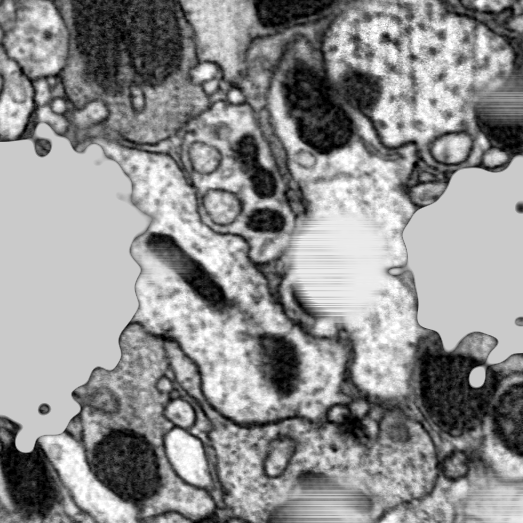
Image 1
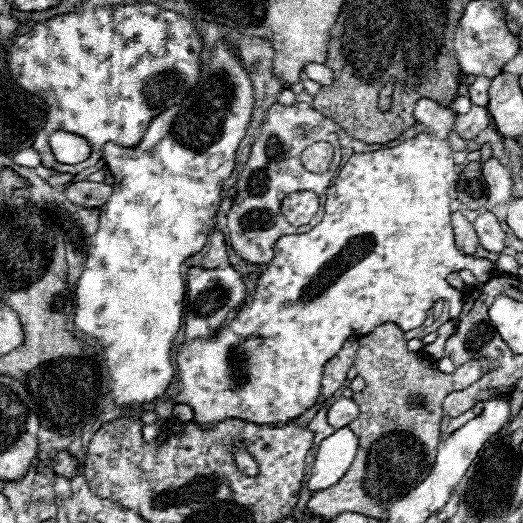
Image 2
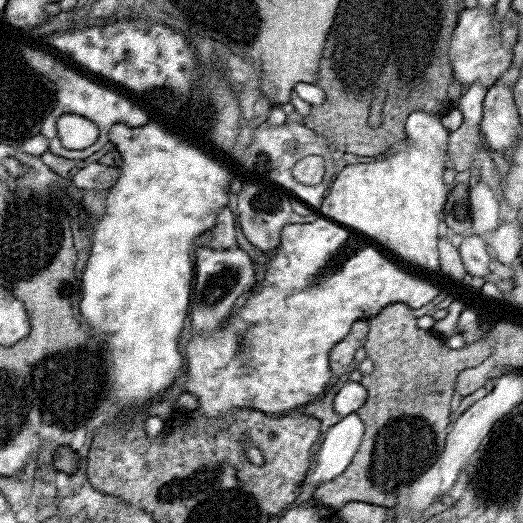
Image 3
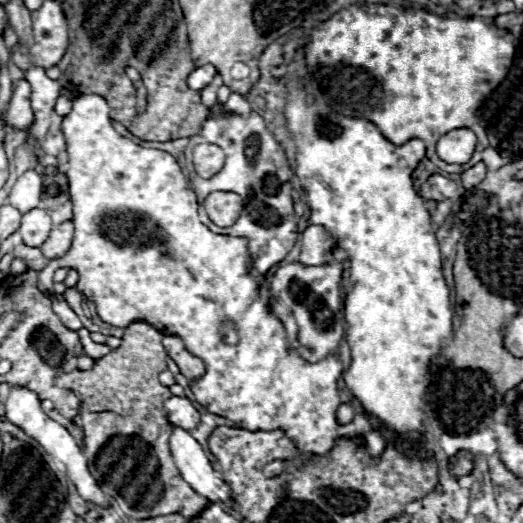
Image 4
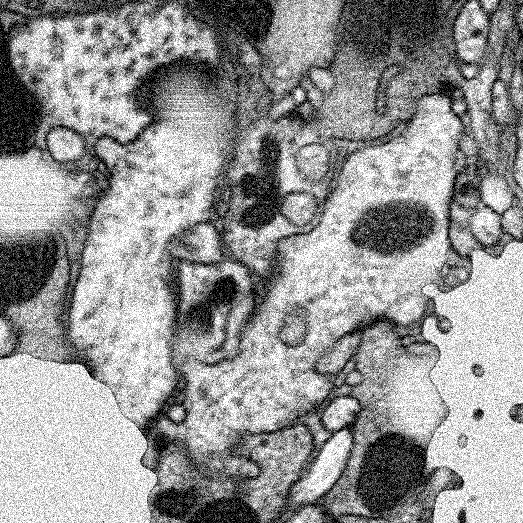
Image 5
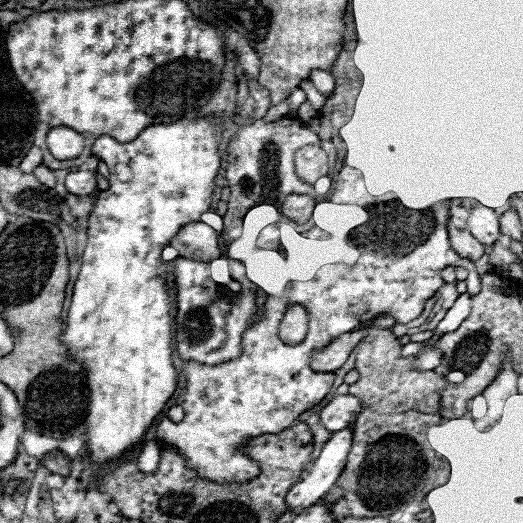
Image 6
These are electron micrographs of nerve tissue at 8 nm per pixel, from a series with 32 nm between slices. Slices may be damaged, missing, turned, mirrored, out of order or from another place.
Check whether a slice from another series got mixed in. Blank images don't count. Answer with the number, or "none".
none

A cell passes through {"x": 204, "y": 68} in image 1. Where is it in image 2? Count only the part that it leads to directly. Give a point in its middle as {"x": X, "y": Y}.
{"x": 318, "y": 73}

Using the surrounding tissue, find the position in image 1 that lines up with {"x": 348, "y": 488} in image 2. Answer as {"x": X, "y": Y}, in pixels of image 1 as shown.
{"x": 174, "y": 488}

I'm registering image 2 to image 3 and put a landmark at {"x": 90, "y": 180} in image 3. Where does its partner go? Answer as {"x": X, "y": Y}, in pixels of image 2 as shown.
{"x": 82, "y": 194}

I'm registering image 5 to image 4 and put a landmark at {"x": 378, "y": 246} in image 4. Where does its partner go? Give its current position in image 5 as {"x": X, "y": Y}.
{"x": 144, "y": 246}

